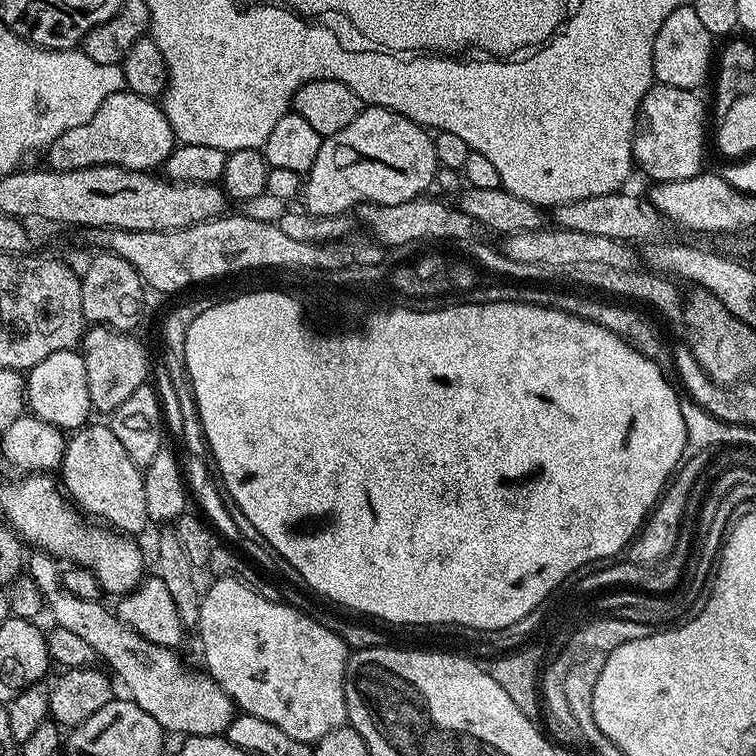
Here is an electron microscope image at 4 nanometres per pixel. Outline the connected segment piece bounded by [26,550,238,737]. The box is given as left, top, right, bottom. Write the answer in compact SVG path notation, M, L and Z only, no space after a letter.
M39 550L29 551L26 556L26 574L44 595L47 611L52 611L56 619L55 627L79 634L95 650L97 657L109 664L107 667L111 675L124 683L128 691L125 693L130 699L142 706L142 710L146 710L154 722L162 725L165 733L184 732L185 737L225 735L238 709L218 686L218 682L203 671L188 672L187 666L176 657L173 649L163 648L142 638L142 634L117 620L113 609L107 608L104 602L74 598L74 594L60 585L60 572L56 564L57 557Z

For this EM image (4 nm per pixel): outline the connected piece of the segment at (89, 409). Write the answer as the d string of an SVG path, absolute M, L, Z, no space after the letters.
M67 348L50 358L42 358L38 366L26 372L26 408L31 415L50 422L61 430L83 428L94 409L90 402L90 382L86 382L86 362L79 351Z

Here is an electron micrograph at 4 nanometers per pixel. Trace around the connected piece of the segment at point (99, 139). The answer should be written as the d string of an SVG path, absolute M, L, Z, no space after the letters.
M125 90L106 98L89 122L66 130L65 134L56 138L46 150L46 162L55 172L86 169L94 165L153 171L163 165L175 145L175 132L163 109L153 99Z

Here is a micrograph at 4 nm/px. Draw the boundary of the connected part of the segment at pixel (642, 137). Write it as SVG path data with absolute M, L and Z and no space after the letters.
M653 83L644 95L636 117L636 132L632 135L632 159L635 167L649 176L649 181L681 180L697 176L704 164L704 104L691 88L675 88L669 84Z

